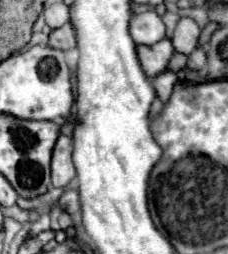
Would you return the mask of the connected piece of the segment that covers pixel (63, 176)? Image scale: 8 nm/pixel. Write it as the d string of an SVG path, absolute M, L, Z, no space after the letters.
M61 134L57 144L55 144L53 160L51 160L51 182L53 182L55 188L65 188L75 176L75 166L73 166L73 160L71 160L71 152L73 152L71 138Z

